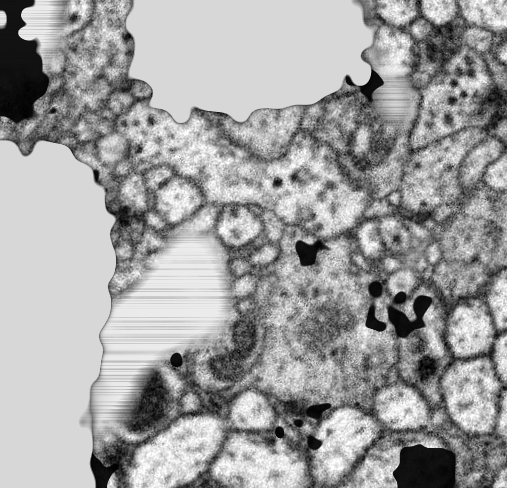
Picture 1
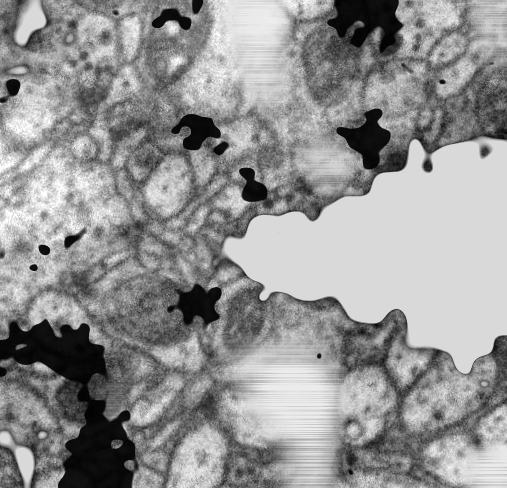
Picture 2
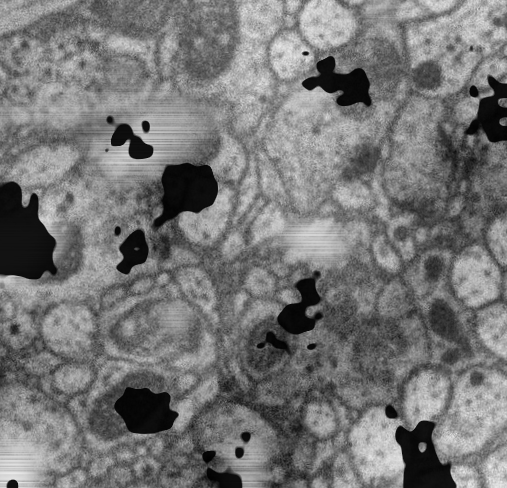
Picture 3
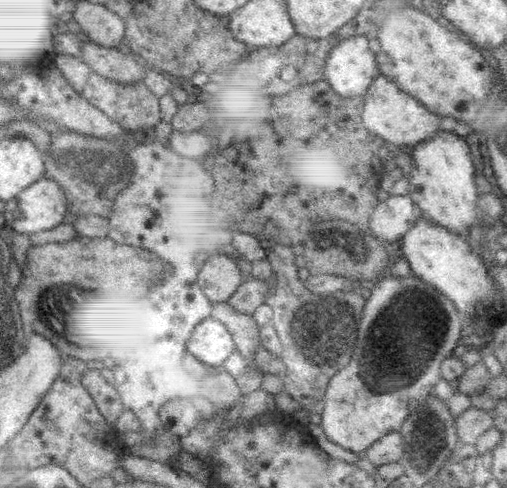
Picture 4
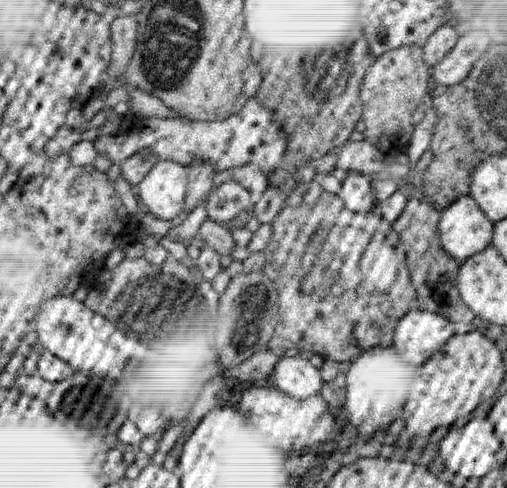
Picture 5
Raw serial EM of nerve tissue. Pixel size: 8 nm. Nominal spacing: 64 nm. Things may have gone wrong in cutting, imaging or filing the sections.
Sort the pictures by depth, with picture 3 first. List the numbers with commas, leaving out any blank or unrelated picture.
3, 2, 5, 1, 4

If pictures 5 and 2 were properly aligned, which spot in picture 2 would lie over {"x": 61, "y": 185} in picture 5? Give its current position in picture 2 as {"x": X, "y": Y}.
{"x": 60, "y": 183}

